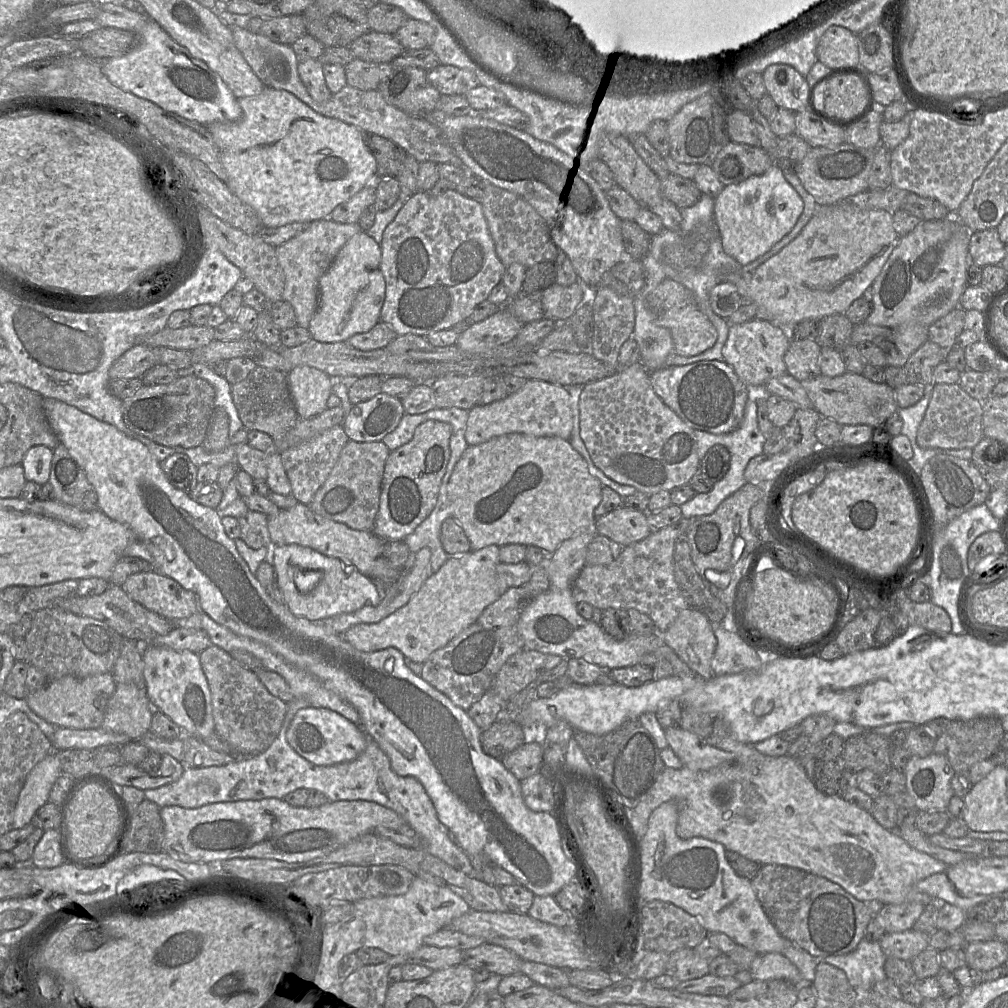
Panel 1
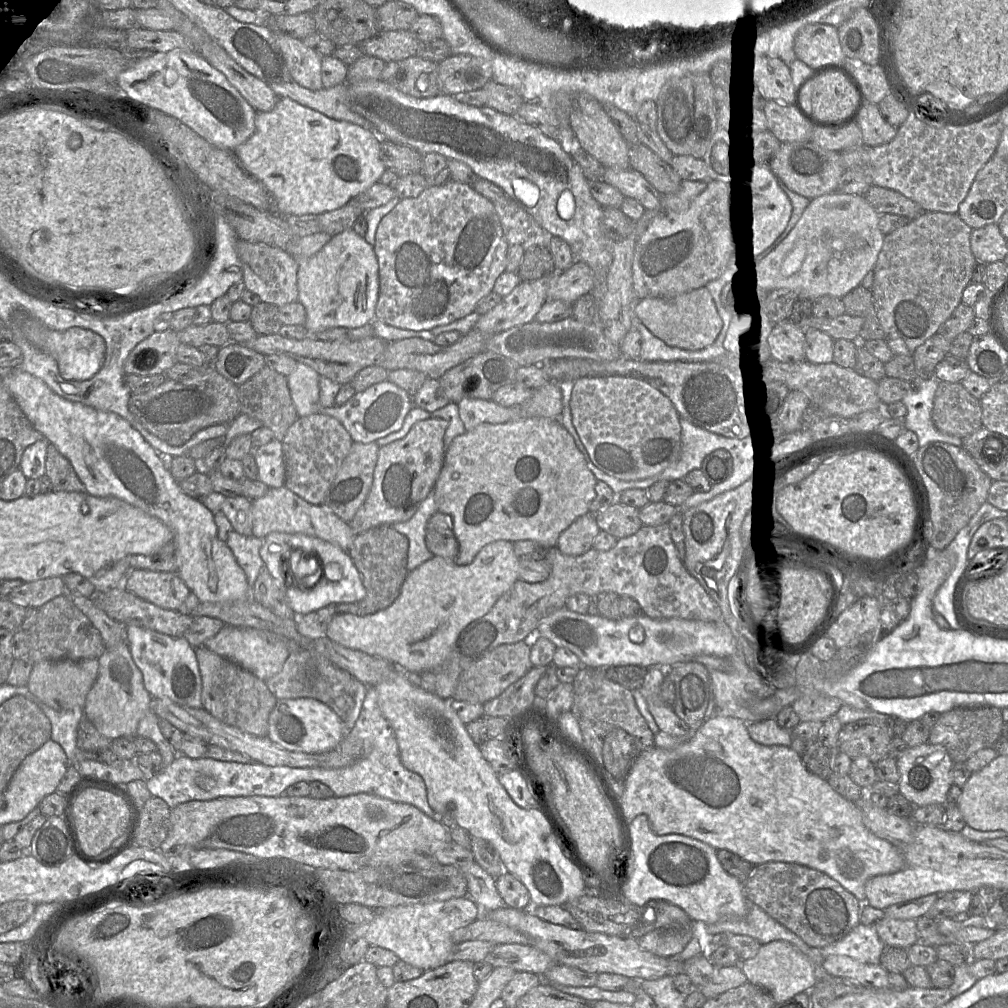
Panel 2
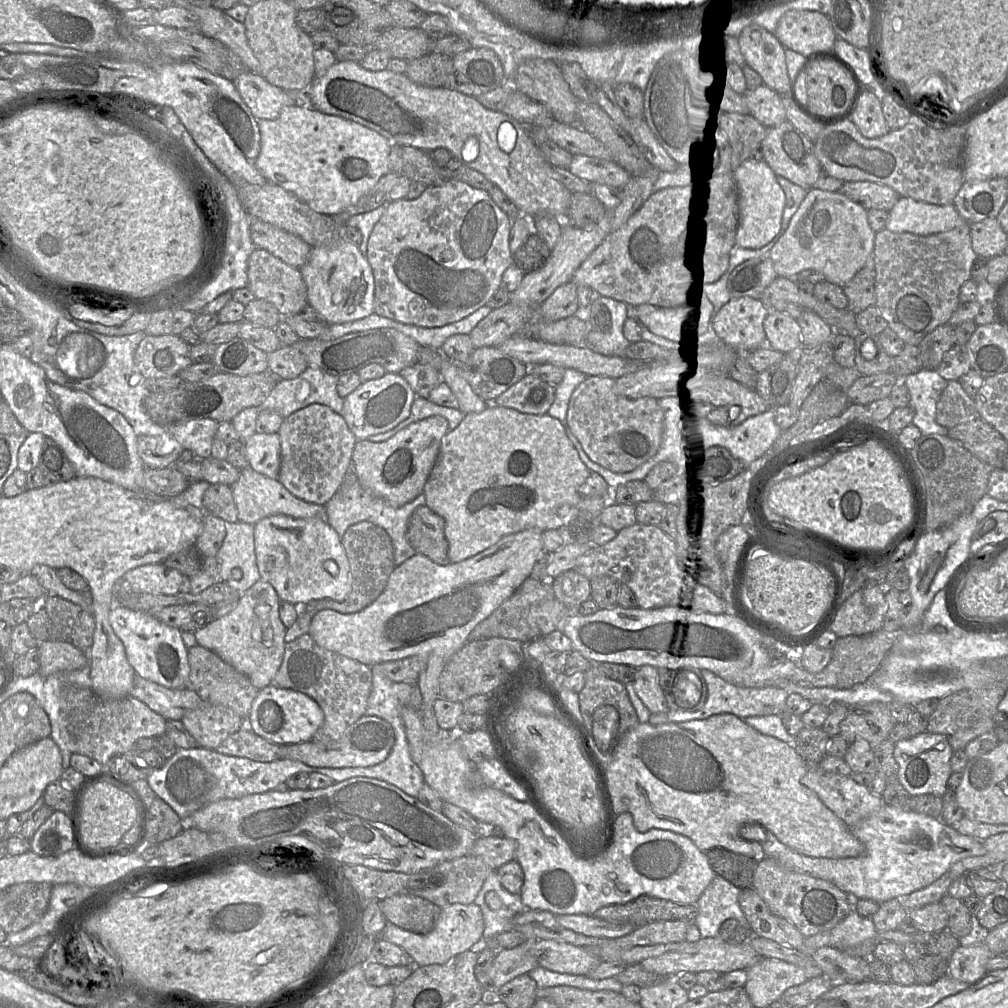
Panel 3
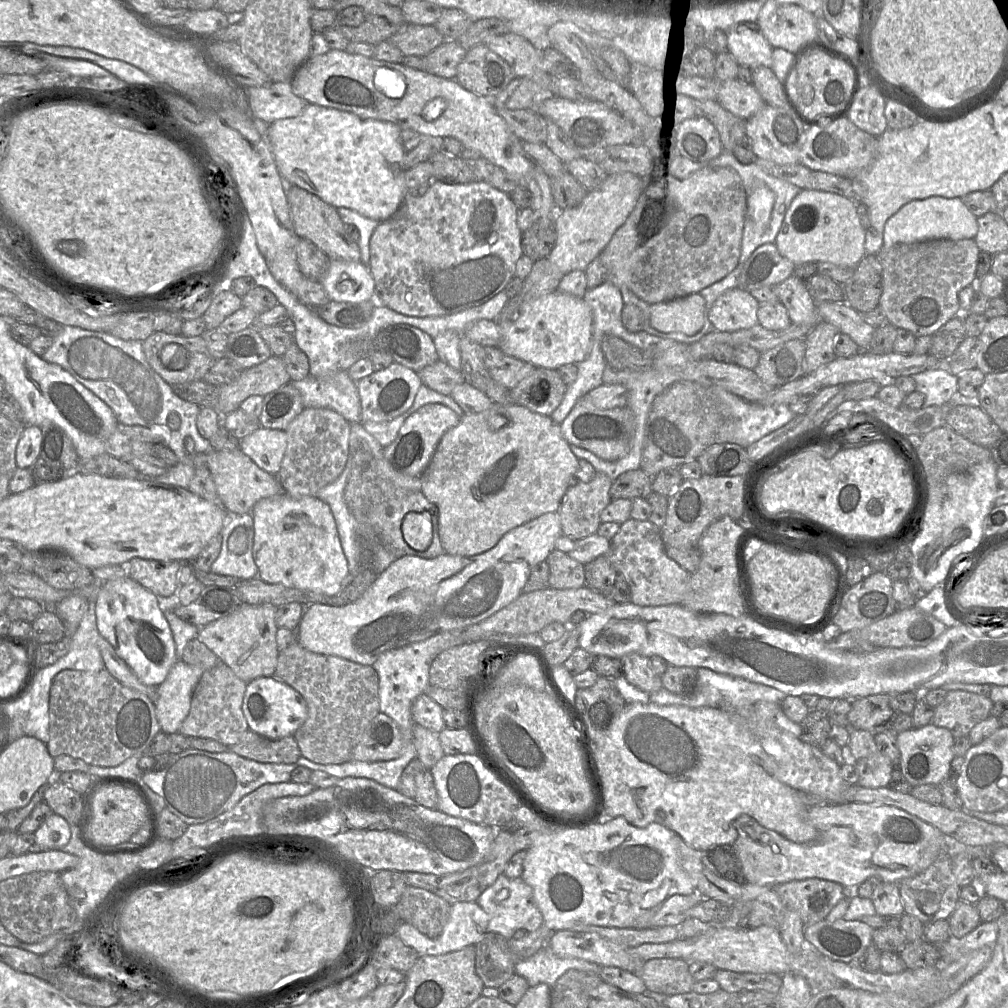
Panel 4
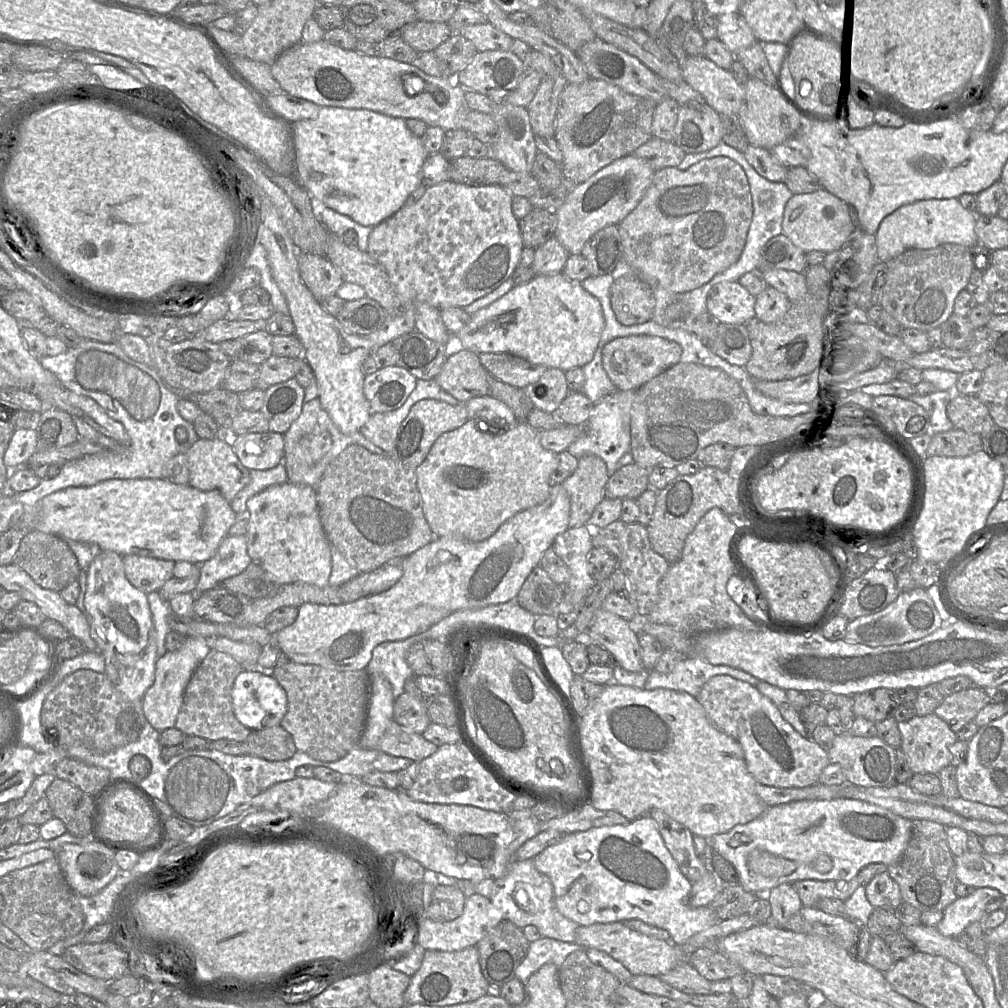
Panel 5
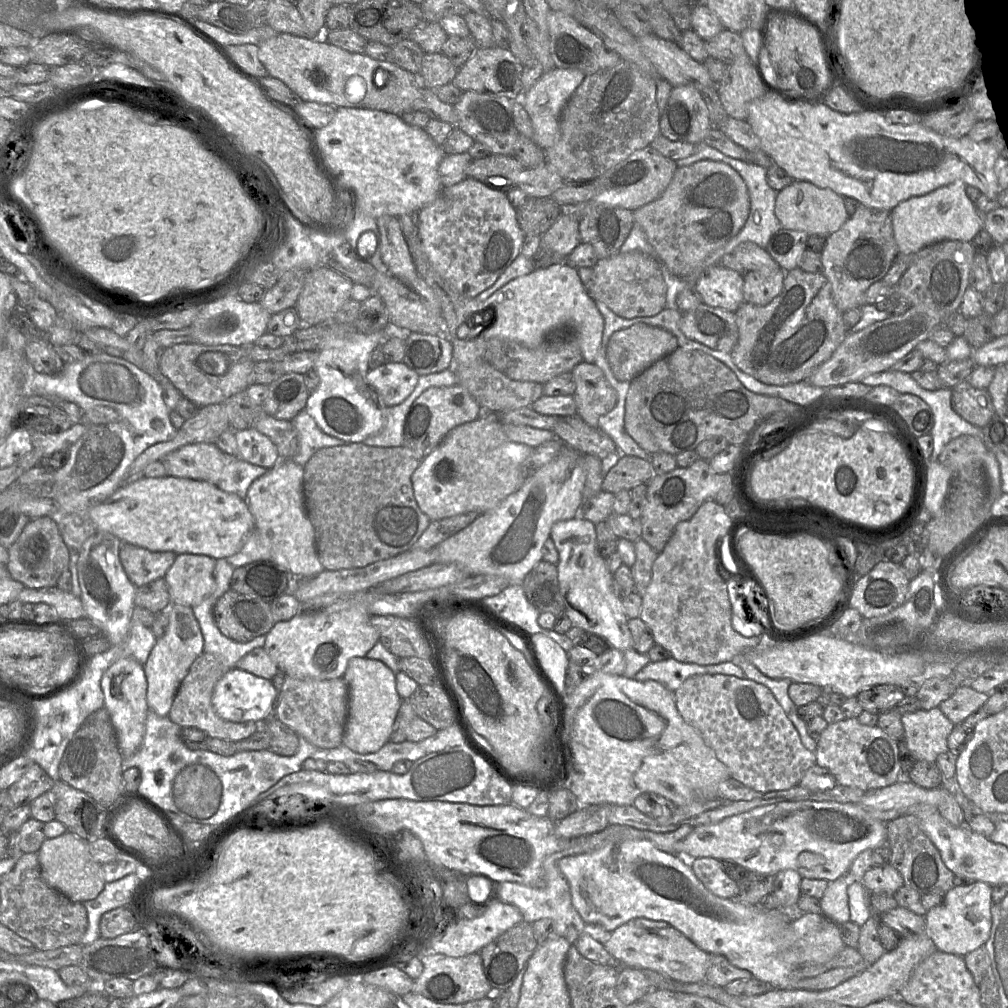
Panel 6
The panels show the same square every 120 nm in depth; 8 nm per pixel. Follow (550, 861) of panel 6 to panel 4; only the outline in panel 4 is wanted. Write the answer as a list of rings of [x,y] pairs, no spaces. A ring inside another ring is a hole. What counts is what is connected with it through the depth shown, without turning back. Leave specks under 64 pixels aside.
[[[502,873],[494,884],[480,895],[477,902],[490,916],[487,932],[499,933],[507,940],[513,938],[519,929],[533,932],[544,924],[543,916],[534,902],[532,888],[524,882],[522,877],[510,879]],[[505,888],[509,890],[508,898],[501,903],[496,903],[497,893]]]

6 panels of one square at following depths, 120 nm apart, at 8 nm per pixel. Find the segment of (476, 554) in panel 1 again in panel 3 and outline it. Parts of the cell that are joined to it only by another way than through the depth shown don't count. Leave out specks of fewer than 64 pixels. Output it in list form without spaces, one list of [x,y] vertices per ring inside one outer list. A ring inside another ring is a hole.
[[[527,529],[506,535],[483,552],[466,560],[446,565],[438,564],[425,555],[416,554],[392,572],[385,590],[371,605],[355,613],[321,610],[312,618],[308,634],[320,647],[358,660],[369,667],[414,655],[426,656],[427,664],[417,680],[422,696],[420,715],[428,734],[438,734],[440,727],[434,715],[433,704],[439,697],[441,672],[449,659],[467,643],[471,631],[530,577],[544,551],[542,532]]]

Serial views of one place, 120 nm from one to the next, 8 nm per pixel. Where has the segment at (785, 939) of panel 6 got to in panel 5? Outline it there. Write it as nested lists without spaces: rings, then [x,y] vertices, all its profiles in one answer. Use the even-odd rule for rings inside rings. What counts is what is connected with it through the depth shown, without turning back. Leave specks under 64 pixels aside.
[[[648,815],[625,825],[604,826],[565,835],[533,859],[536,869],[546,875],[553,885],[558,911],[579,926],[641,920],[668,931],[671,942],[682,946],[693,935],[720,921],[710,905],[692,908],[687,904],[693,883],[680,871],[664,844],[656,822]]]

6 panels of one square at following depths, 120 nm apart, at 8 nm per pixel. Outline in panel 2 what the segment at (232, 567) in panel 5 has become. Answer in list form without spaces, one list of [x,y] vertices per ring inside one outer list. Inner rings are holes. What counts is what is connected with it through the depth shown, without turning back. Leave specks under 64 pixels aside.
[[[232,530],[225,541],[237,563],[243,569],[250,589],[264,567],[264,562],[260,556],[263,539],[254,535],[245,536]]]

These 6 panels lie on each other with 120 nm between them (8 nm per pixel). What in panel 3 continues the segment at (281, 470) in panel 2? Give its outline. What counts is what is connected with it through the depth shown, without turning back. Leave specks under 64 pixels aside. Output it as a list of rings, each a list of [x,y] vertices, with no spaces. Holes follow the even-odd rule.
[[[258,433],[244,441],[249,466],[256,472],[278,479],[281,465],[281,440],[278,433]]]

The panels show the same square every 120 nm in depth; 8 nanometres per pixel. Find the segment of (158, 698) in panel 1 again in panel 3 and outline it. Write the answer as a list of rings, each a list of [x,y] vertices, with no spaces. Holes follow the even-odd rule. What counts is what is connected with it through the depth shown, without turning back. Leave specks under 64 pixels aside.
[[[122,605],[113,606],[109,613],[109,622],[124,645],[128,662],[140,677],[166,688],[188,687],[190,674],[188,648],[179,629],[160,622],[148,612],[133,610]]]

